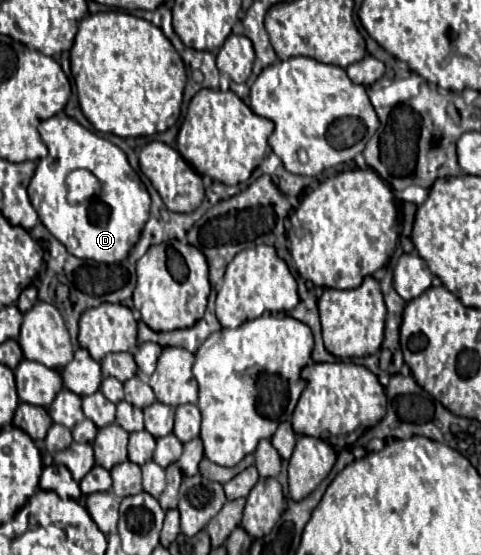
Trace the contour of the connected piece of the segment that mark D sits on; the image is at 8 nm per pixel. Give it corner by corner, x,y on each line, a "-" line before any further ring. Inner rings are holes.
55,115
49,121
43,121
39,125
39,135
47,145
49,155
37,163
37,171
29,183
29,199
41,223
79,259
93,259
99,263
127,259
149,219
151,197
139,175
131,169
125,153
67,115
-
73,169
89,169
101,181
105,195
83,205
69,205
65,177

